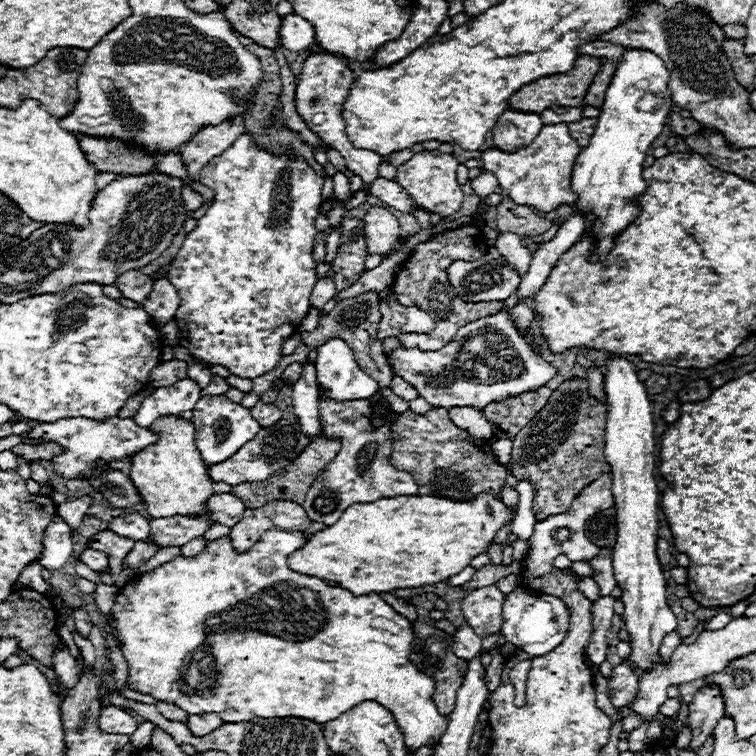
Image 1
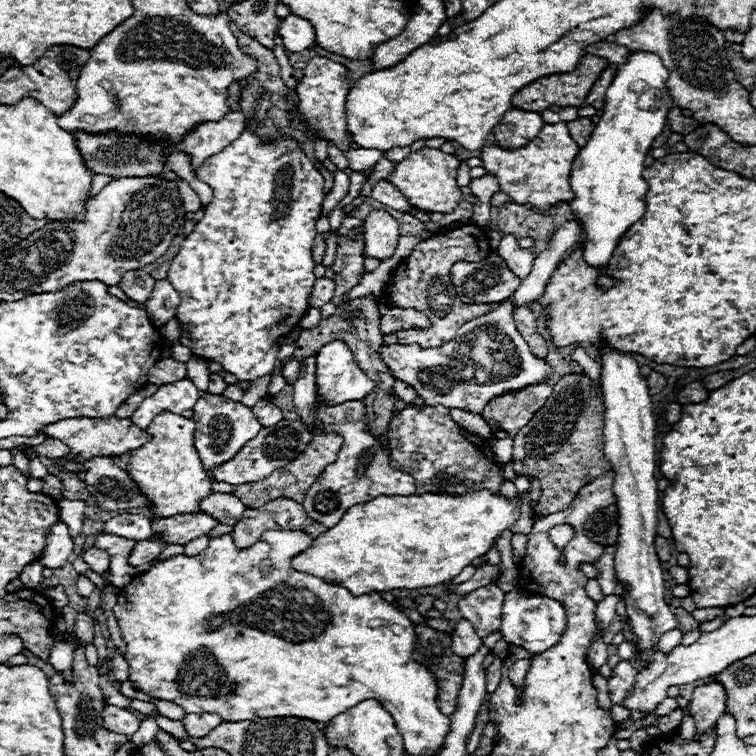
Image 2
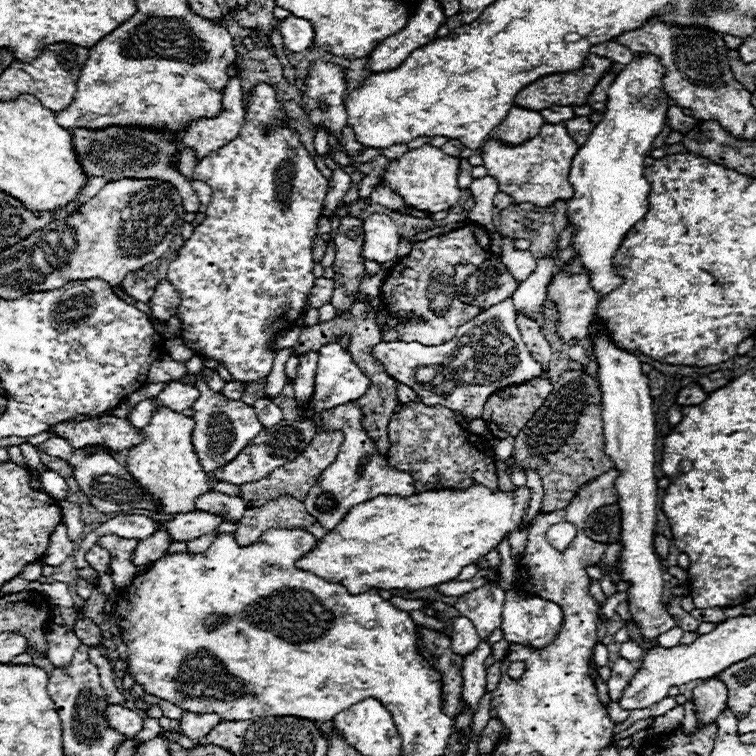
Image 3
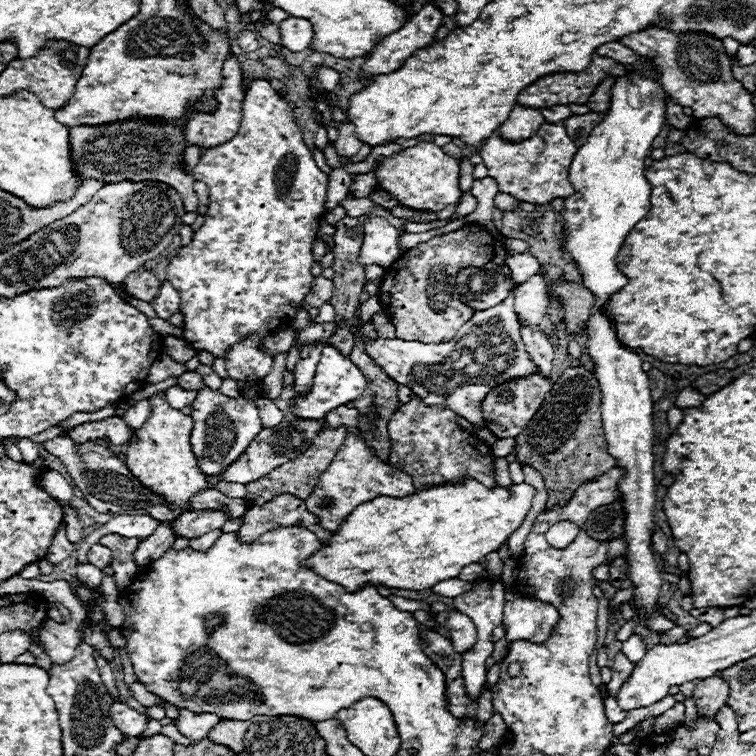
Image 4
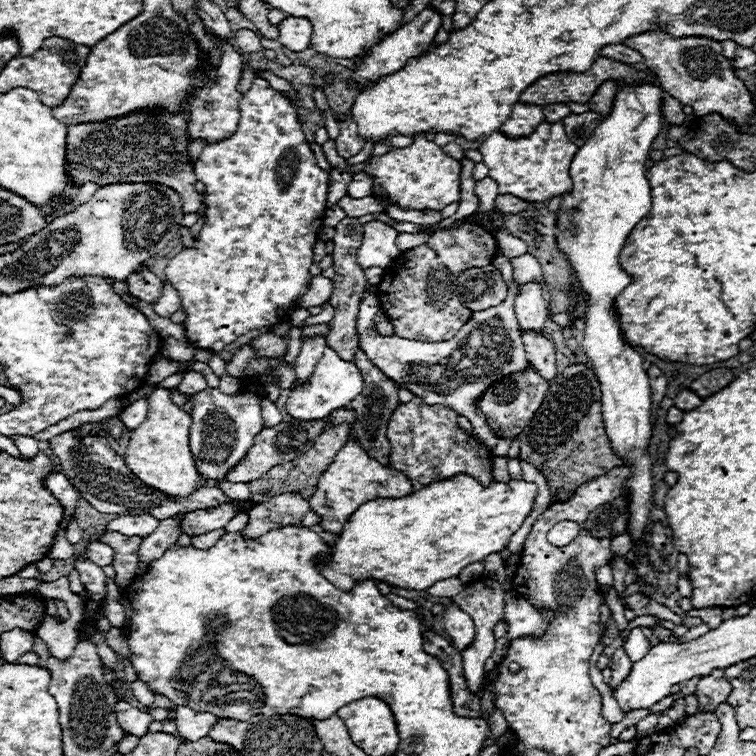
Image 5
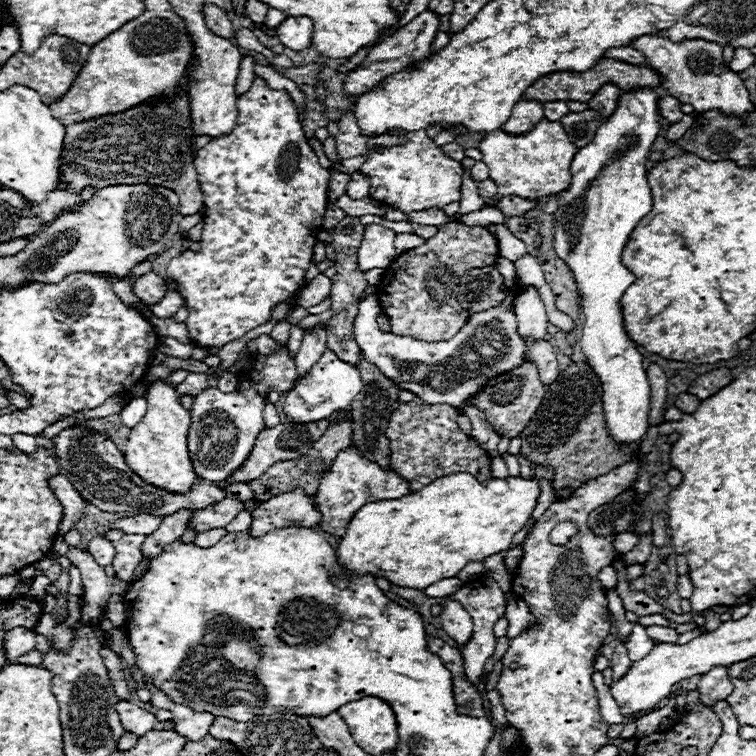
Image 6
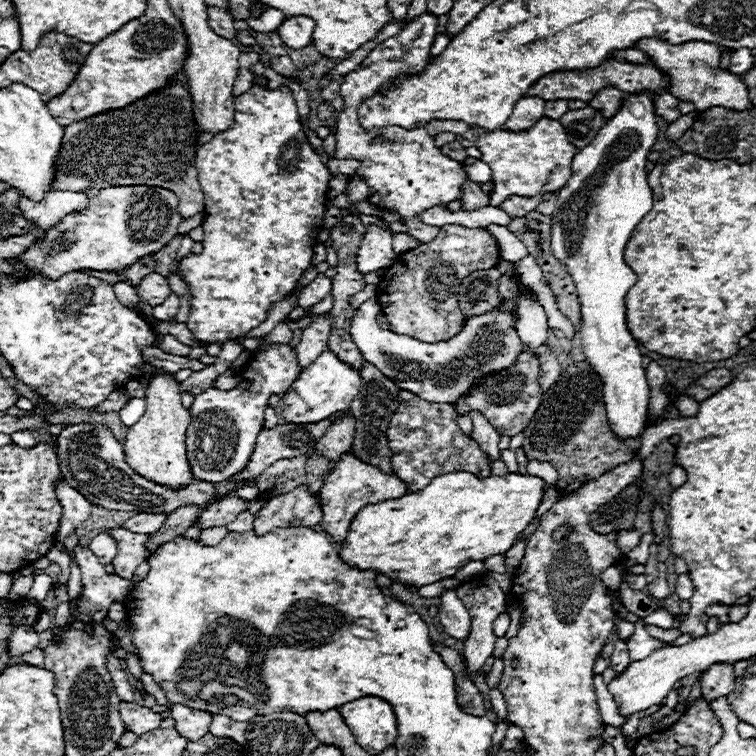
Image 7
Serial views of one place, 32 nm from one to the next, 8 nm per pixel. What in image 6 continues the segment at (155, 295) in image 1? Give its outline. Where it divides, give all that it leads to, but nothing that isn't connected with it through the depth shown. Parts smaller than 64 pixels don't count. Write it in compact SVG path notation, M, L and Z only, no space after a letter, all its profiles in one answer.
M168 288L168 290L166 290L166 296L164 296L158 304L152 306L152 312L154 312L158 318L172 318L180 308L182 308L182 298L180 298L180 294L178 294L176 290Z

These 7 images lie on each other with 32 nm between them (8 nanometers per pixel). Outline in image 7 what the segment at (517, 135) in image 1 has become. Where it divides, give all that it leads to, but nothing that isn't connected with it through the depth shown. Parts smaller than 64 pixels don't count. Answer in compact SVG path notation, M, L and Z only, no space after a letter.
M522 98L520 102L514 104L512 116L504 124L504 128L510 130L510 132L522 132L522 130L532 128L542 116L544 116L544 100Z

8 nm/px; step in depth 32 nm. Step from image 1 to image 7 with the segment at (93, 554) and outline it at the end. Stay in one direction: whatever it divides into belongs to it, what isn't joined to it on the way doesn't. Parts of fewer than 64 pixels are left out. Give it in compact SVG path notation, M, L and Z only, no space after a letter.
M98 534L96 538L92 538L90 544L88 544L88 548L92 552L96 552L96 558L104 566L110 564L114 560L114 556L116 556L116 544L114 544L114 540L108 534Z

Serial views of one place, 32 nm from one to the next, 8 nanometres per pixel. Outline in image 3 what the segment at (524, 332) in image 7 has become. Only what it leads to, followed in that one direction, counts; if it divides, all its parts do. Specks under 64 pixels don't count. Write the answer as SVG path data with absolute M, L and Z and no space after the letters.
M552 258L536 260L536 270L524 282L520 282L516 292L512 294L516 310L526 310L534 320L538 318L540 310L544 308L546 286L552 278L554 268L556 268L556 262Z

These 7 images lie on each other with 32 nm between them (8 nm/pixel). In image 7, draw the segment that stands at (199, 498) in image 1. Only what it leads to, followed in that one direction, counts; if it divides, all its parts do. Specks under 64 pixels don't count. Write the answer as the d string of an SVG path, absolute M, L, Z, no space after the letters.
M172 374L156 376L148 382L144 400L146 412L138 424L128 428L124 442L128 466L146 480L152 480L160 486L176 490L186 488L194 482L194 474L186 456L186 430L190 426L190 412L180 402L180 384L172 380Z

